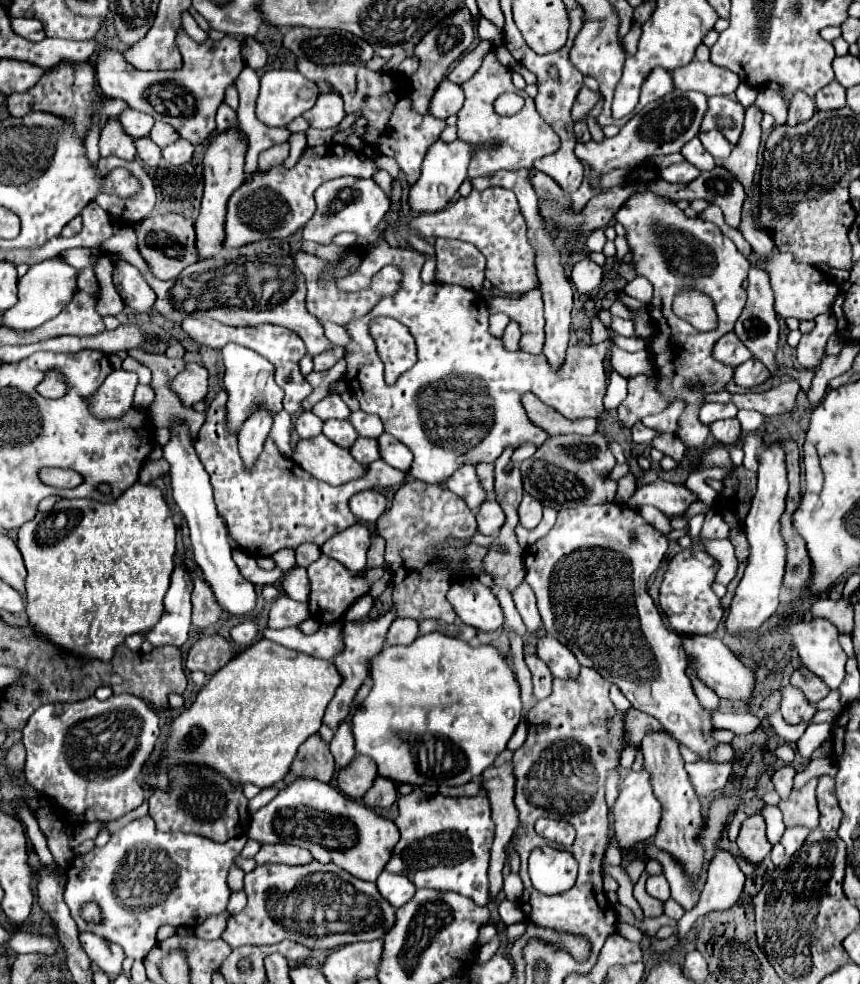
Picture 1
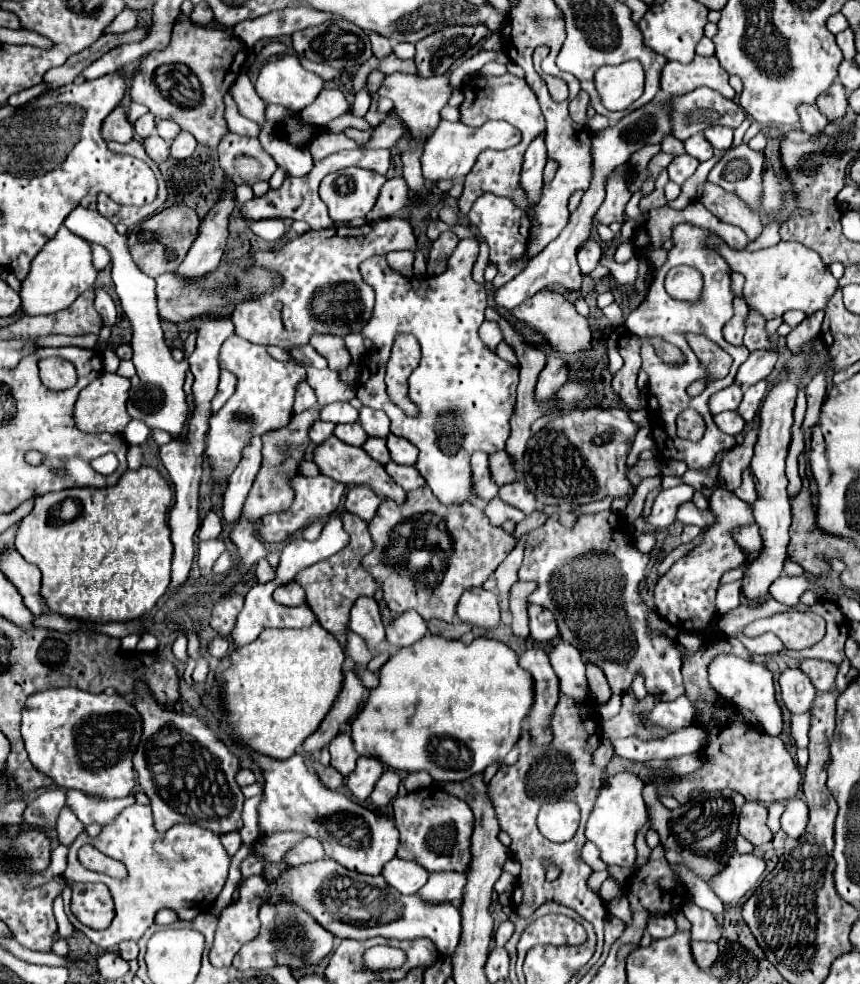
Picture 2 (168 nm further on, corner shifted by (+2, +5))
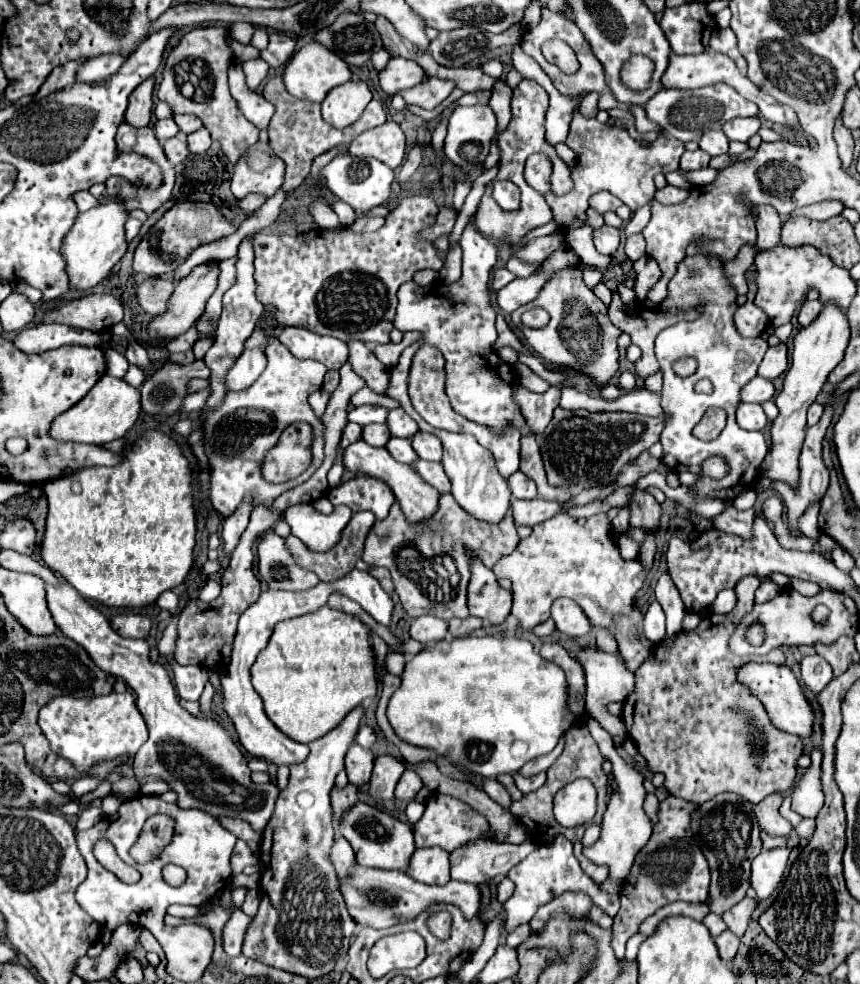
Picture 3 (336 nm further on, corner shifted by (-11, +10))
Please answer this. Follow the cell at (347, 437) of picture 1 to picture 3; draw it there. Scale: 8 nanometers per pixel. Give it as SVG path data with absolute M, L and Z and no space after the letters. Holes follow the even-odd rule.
M368 424L362 428L362 440L370 446L384 446L390 440L390 430L386 424Z

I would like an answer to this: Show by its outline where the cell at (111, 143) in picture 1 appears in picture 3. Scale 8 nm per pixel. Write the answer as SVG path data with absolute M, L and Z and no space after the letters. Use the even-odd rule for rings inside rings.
M154 78L144 80L132 94L126 110L126 124L132 124L134 128L146 128L152 118L152 88Z

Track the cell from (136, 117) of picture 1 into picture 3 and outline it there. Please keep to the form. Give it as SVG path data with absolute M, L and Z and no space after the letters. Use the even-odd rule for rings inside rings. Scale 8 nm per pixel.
M164 118L164 120L156 120L154 132L156 132L158 140L164 142L164 140L168 140L170 136L176 136L176 134L178 134L178 126L174 124L172 118Z

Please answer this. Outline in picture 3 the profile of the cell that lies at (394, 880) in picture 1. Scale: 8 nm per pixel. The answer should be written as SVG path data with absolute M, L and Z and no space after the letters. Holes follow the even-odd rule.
M418 848L410 856L406 874L424 884L446 884L450 880L448 854L442 848Z

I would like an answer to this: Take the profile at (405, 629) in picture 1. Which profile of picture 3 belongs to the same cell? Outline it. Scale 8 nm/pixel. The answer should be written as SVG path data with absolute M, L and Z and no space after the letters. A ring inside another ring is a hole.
M432 614L414 618L412 626L410 626L410 638L422 642L422 644L434 644L442 638L446 638L448 632L448 624L444 620L438 620Z

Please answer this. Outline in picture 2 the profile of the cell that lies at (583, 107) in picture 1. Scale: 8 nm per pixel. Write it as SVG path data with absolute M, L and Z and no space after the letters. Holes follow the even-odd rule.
M581 91L571 103L569 103L569 113L571 113L571 119L579 125L585 125L587 123L587 105L589 105L589 95L585 91Z

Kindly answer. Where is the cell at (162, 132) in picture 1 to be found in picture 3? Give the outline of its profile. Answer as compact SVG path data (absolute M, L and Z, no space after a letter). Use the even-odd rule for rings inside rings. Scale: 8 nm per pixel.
M174 116L174 122L178 124L180 132L184 132L184 134L192 134L194 130L202 128L202 122L196 116Z

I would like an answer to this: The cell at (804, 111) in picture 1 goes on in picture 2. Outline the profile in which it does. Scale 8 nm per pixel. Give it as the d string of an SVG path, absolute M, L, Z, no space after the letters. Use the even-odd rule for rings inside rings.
M801 105L799 107L799 117L801 117L801 129L809 135L817 135L825 129L825 125L829 123L825 115L821 115L821 111L815 105Z

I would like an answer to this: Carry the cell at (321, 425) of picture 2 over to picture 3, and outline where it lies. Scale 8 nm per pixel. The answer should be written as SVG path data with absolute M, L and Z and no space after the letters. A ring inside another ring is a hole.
M348 422L348 424L346 424L346 428L344 428L344 432L342 432L342 440L340 440L340 446L342 446L342 448L346 448L346 446L348 446L348 444L352 444L354 440L358 440L358 438L360 438L360 432L362 432L360 424Z

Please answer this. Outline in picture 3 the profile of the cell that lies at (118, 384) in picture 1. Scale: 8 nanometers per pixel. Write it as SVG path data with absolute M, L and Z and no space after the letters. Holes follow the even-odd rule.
M110 374L102 376L92 390L74 408L66 410L58 420L54 420L50 434L56 440L74 440L84 444L106 444L122 438L140 416L140 390L130 386L124 378L114 378Z

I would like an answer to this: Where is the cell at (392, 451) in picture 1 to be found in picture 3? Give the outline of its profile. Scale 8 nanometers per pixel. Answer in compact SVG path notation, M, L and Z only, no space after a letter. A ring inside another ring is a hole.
M416 432L412 436L412 448L416 450L416 454L422 460L430 460L430 462L440 462L442 458L442 444L434 434L428 432Z

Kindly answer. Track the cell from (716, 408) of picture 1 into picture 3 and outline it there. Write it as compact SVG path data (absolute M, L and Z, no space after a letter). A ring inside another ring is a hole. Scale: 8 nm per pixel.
M756 376L750 380L742 390L740 390L740 400L754 400L754 402L764 402L774 396L774 384L770 380L764 380Z

